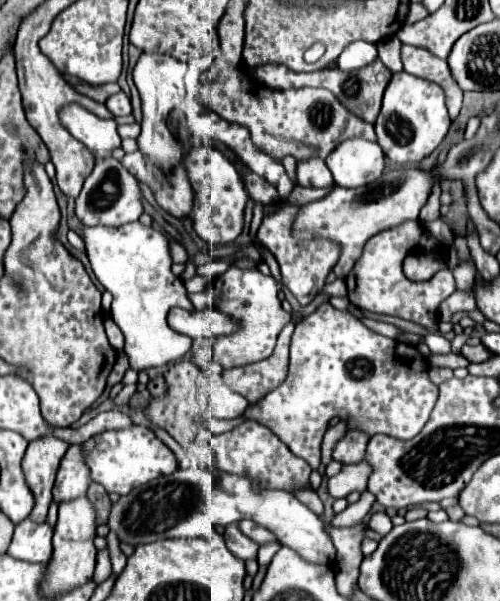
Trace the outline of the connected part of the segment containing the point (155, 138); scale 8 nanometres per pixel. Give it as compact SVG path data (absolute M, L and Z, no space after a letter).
M144 53L140 55L136 67L134 67L134 83L138 87L140 99L142 99L142 133L138 135L138 149L142 153L146 153L146 159L150 159L150 167L154 167L154 171L170 171L170 167L174 167L174 163L178 163L178 159L182 159L182 151L186 151L186 147L182 147L182 143L178 143L178 139L174 139L174 135L170 133L170 129L166 127L166 117L168 113L182 103L184 95L186 95L186 87L184 87L184 73L186 73L186 63L180 63L178 59L174 61L174 57L170 55L158 55L158 53Z

